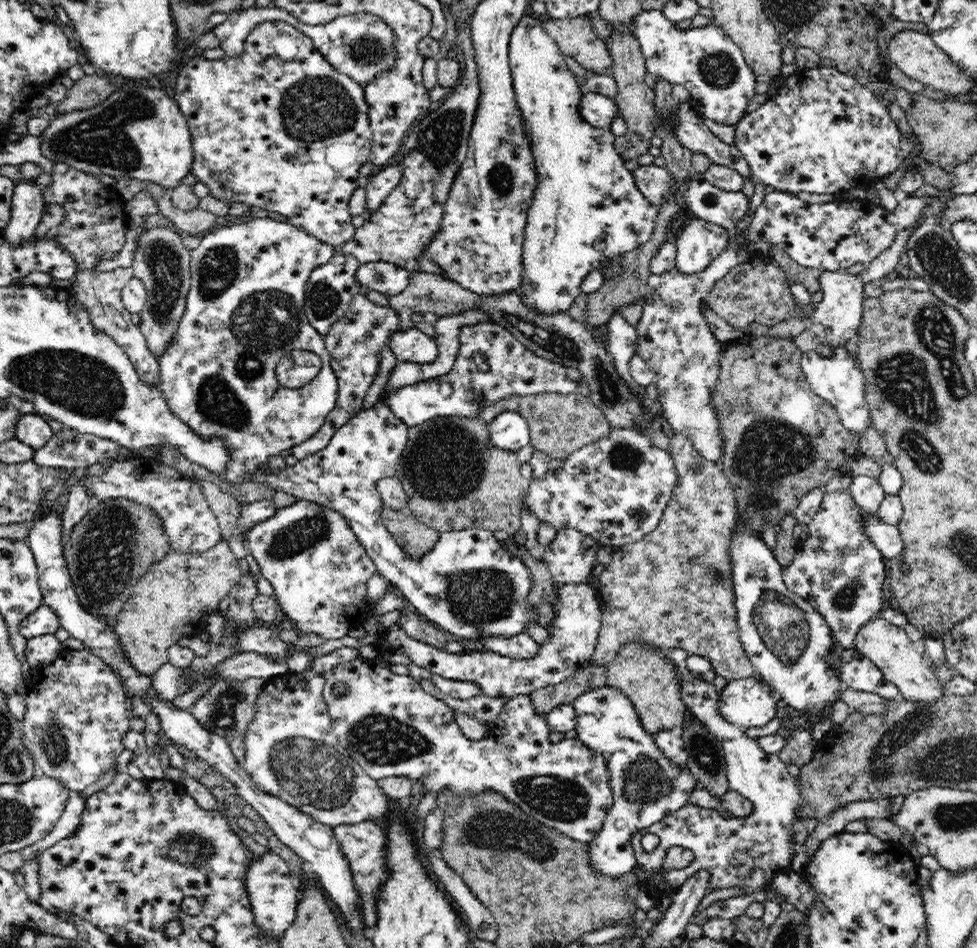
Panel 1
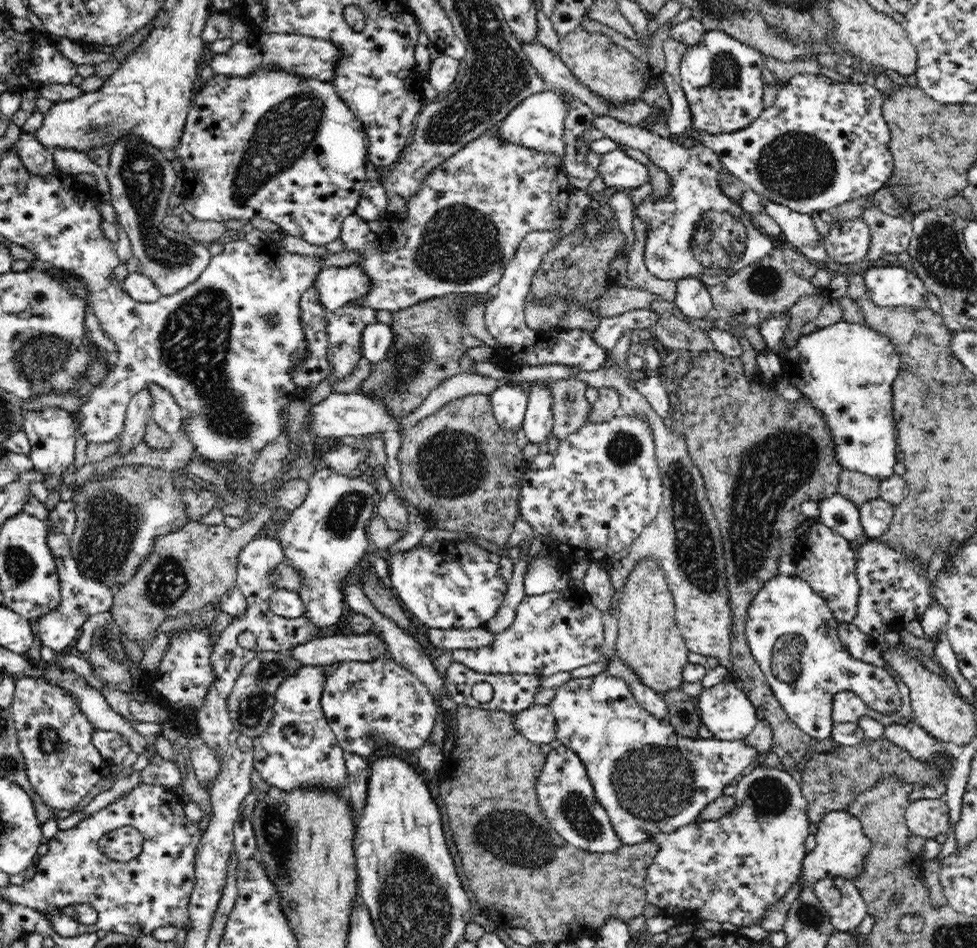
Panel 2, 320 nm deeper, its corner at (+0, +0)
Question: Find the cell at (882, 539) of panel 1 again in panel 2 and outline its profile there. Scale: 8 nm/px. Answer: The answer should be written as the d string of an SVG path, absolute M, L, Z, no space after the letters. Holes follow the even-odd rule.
M836 493L818 502L819 518L834 532L841 534L853 544L866 540L862 530L859 508L845 495Z

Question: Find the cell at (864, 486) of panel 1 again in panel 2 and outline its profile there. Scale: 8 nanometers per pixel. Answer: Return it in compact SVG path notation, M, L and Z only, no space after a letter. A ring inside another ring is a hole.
M878 497L864 502L859 508L862 530L866 540L876 540L884 534L893 520L895 506Z

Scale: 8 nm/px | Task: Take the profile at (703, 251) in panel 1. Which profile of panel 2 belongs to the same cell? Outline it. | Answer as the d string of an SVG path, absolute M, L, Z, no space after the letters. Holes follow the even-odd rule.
M686 276L676 281L674 303L679 313L688 318L706 318L708 314L714 313L708 286L701 283L697 276Z

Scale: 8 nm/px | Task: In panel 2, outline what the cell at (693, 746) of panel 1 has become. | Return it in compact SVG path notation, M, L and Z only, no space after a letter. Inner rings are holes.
M681 688L662 695L668 705L669 721L674 730L684 737L698 737L698 726L702 725L696 698L684 694Z

